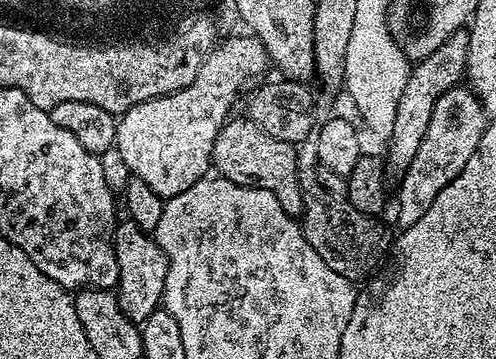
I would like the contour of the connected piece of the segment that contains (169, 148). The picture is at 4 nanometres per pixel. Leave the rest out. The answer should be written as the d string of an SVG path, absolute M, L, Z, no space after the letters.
M235 33L216 42L205 57L201 69L197 69L197 77L193 77L188 87L174 91L171 95L150 99L141 105L133 105L133 109L123 112L115 125L114 147L121 151L122 160L128 166L130 174L145 181L145 185L149 185L149 189L153 189L153 193L157 193L165 201L177 197L177 193L185 193L189 185L197 185L197 181L204 179L212 170L213 145L217 141L217 133L229 118L227 110L234 105L239 90L246 83L254 84L266 76L263 74L267 67L269 71L267 50L259 44L259 40L247 33Z

